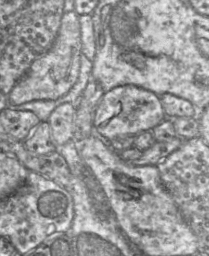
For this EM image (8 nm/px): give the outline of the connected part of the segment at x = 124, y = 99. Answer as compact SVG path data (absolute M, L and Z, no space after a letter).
M123 85L104 93L94 111L93 127L105 141L110 142L120 135L136 136L151 131L166 118L160 96L135 85Z

